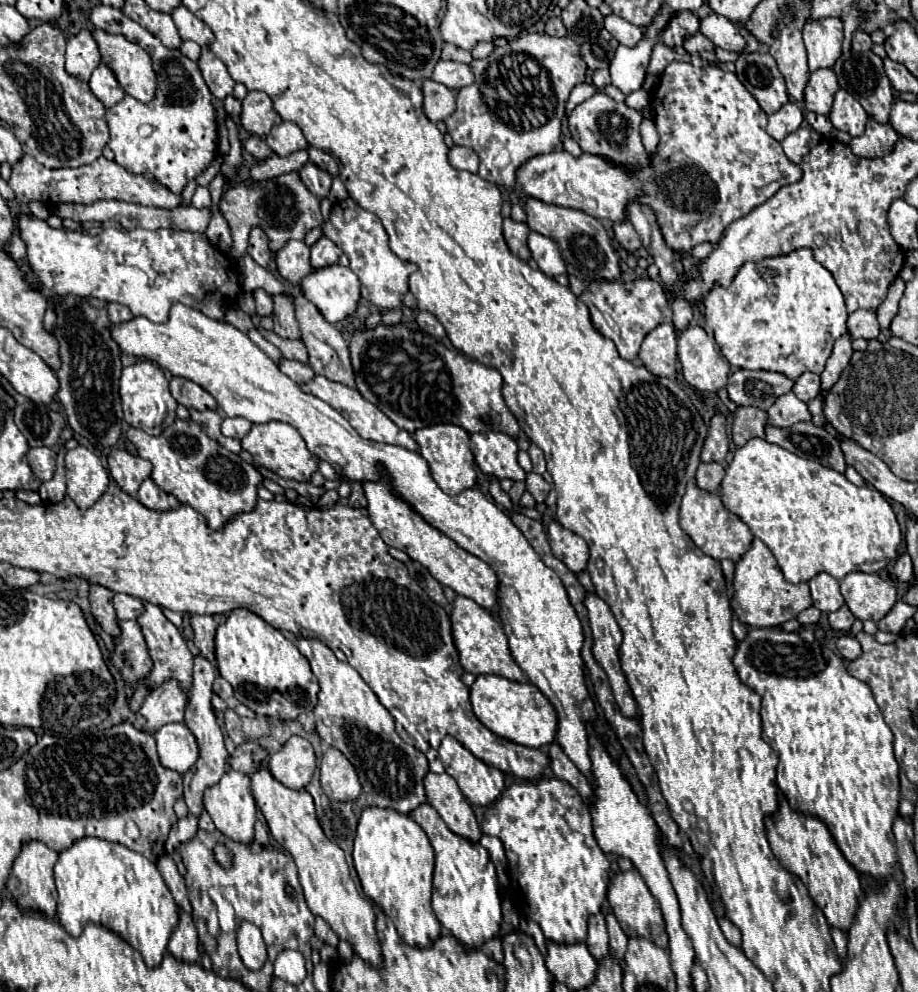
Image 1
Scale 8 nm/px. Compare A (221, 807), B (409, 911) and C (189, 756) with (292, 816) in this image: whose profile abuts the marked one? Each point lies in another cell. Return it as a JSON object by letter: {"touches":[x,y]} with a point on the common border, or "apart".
{"A":{"touches":[251,793]},"B":{"touches":[368,898]},"C":"apart"}

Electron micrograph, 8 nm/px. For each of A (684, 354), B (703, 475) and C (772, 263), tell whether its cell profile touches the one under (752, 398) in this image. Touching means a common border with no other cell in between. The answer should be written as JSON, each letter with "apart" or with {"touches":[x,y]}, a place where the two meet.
{"A":{"touches":[728,377]},"B":"apart","C":{"touches":[766,370]}}

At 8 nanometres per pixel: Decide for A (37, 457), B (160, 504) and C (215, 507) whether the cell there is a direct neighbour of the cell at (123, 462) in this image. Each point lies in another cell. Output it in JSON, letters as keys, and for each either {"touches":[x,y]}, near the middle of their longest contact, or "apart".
{"A":"apart","B":{"touches":[140,485]},"C":{"touches":[149,461]}}

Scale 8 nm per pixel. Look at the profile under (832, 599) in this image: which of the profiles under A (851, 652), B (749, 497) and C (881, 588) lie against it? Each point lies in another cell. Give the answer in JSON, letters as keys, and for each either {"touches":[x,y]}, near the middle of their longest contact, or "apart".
{"A":"apart","B":{"touches":[828,574]},"C":{"touches":[840,593]}}

